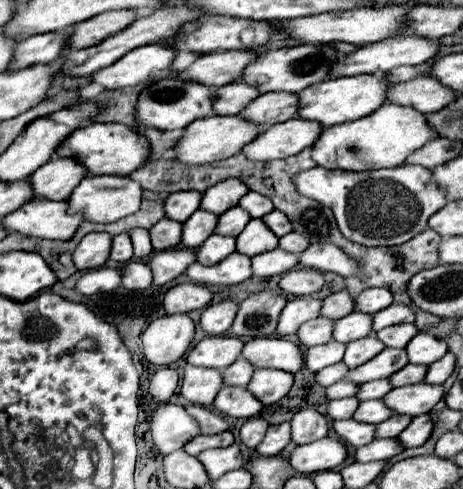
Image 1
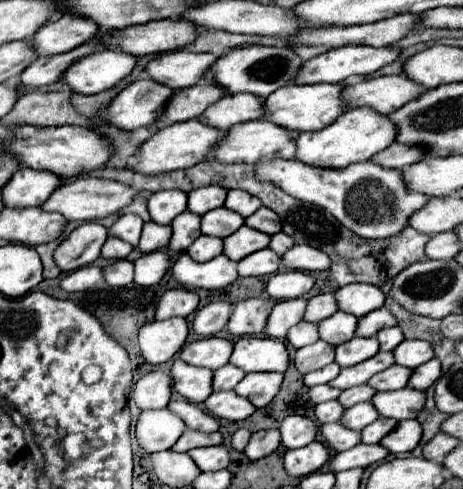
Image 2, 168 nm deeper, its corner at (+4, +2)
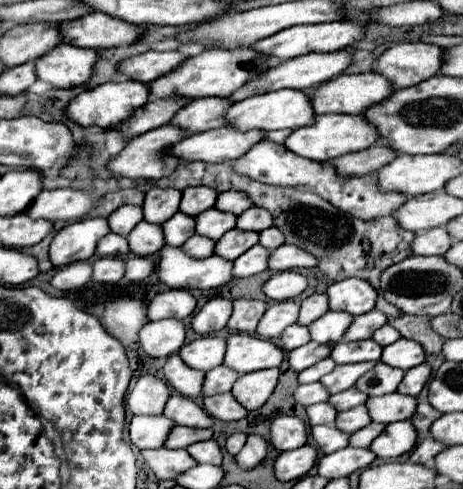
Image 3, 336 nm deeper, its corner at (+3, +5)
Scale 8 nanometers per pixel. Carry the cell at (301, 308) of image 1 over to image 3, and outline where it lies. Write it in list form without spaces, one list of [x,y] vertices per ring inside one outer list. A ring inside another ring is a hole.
[[[280,301],[280,303],[272,303],[266,313],[262,315],[256,333],[262,339],[274,339],[280,337],[282,331],[288,325],[294,325],[298,319],[298,311],[300,311],[300,303],[298,301]]]

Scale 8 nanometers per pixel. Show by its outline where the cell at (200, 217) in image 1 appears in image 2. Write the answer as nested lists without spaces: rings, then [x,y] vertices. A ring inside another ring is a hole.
[[[183,212],[171,222],[171,228],[173,228],[173,236],[171,236],[169,248],[173,252],[185,252],[195,242],[195,238],[201,236],[201,230],[199,230],[201,216],[193,212]]]

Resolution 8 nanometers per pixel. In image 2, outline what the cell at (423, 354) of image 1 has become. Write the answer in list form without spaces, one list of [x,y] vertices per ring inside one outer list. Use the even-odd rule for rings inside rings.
[[[403,340],[393,350],[393,354],[395,354],[395,362],[407,368],[417,368],[435,356],[433,346],[427,340]]]

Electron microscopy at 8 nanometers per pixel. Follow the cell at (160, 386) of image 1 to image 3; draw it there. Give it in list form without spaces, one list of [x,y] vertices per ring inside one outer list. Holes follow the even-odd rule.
[[[142,375],[128,395],[126,405],[134,415],[160,415],[168,397],[170,391],[164,381],[154,375]]]

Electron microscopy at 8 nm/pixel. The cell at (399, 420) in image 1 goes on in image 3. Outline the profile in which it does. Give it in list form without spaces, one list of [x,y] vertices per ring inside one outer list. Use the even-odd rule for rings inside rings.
[[[370,423],[362,429],[358,429],[356,433],[350,435],[350,445],[352,447],[368,447],[384,431],[384,427],[386,425],[382,425],[382,423]]]

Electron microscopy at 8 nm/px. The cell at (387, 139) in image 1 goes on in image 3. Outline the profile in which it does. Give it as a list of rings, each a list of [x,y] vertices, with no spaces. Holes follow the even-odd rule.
[[[316,115],[314,123],[308,127],[298,127],[294,129],[284,145],[286,149],[290,149],[292,153],[306,157],[306,159],[314,159],[314,161],[328,161],[352,151],[362,151],[368,149],[370,145],[374,145],[378,141],[378,133],[376,129],[366,123],[366,119],[362,115]]]

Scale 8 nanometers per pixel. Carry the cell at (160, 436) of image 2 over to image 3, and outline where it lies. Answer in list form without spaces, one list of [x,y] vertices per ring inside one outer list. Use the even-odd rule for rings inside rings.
[[[150,415],[150,417],[132,417],[130,421],[130,443],[138,449],[158,449],[164,445],[168,437],[168,429],[172,429],[172,421],[164,415]]]

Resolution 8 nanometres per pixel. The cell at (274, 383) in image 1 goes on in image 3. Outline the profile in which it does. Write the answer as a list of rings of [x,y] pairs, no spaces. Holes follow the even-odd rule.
[[[264,369],[264,371],[254,371],[252,375],[242,375],[236,379],[232,395],[244,409],[248,411],[260,409],[272,395],[278,375],[280,375],[278,369]]]

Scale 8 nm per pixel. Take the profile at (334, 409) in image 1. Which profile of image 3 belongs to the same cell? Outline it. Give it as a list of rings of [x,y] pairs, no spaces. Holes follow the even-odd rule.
[[[316,403],[306,409],[310,425],[334,425],[336,409],[330,403]]]

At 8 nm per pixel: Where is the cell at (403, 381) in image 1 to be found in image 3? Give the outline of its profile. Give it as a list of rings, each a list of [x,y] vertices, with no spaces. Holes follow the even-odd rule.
[[[378,361],[368,373],[364,373],[358,381],[356,381],[356,389],[366,393],[368,397],[374,395],[386,395],[386,393],[394,393],[396,387],[400,385],[404,377],[402,369],[394,369],[382,361]]]

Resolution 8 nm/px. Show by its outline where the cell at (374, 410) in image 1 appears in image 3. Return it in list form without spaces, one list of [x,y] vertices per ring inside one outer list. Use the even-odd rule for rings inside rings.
[[[364,405],[342,411],[336,415],[336,427],[344,433],[354,433],[360,427],[366,427],[368,423],[370,423],[370,415],[368,415],[368,409]]]

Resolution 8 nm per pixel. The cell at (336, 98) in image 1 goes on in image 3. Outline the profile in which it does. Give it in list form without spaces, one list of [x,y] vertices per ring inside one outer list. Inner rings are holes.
[[[280,89],[274,93],[264,93],[264,95],[254,95],[244,101],[232,103],[226,109],[226,121],[230,127],[236,127],[240,131],[250,131],[250,129],[260,129],[260,131],[270,131],[270,129],[294,129],[294,127],[304,127],[312,123],[312,107],[308,103],[308,93],[298,91],[298,89]]]

